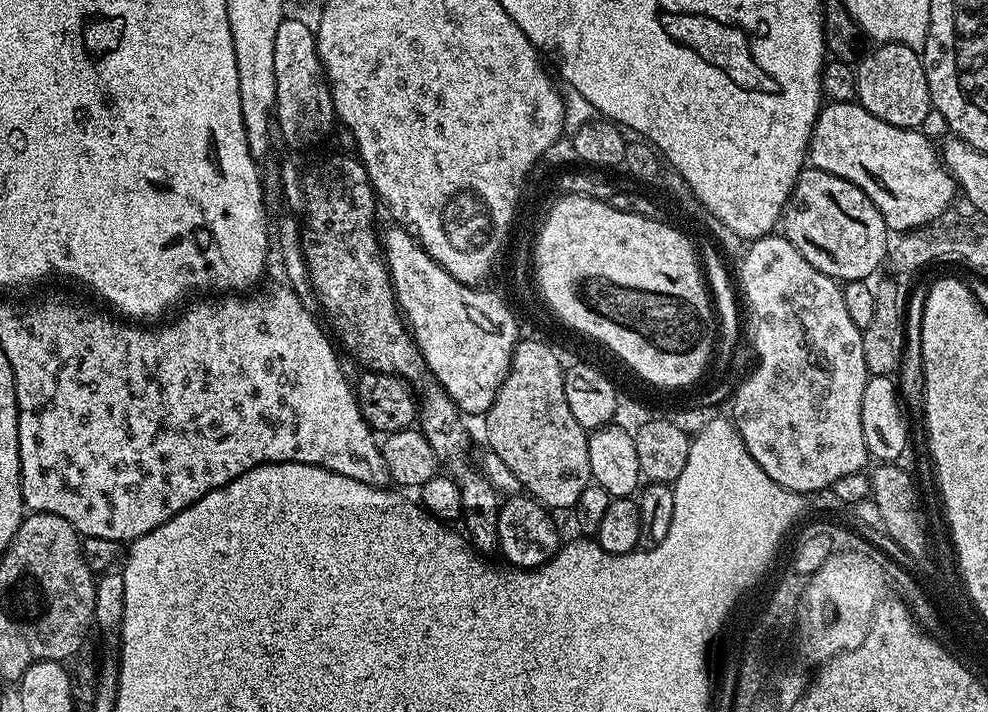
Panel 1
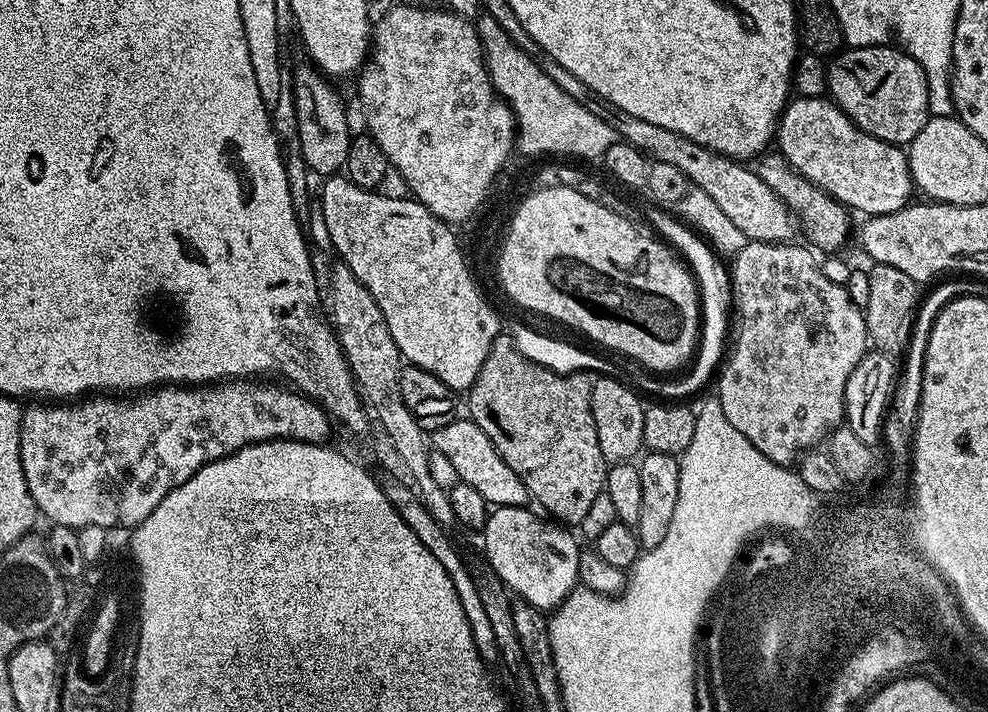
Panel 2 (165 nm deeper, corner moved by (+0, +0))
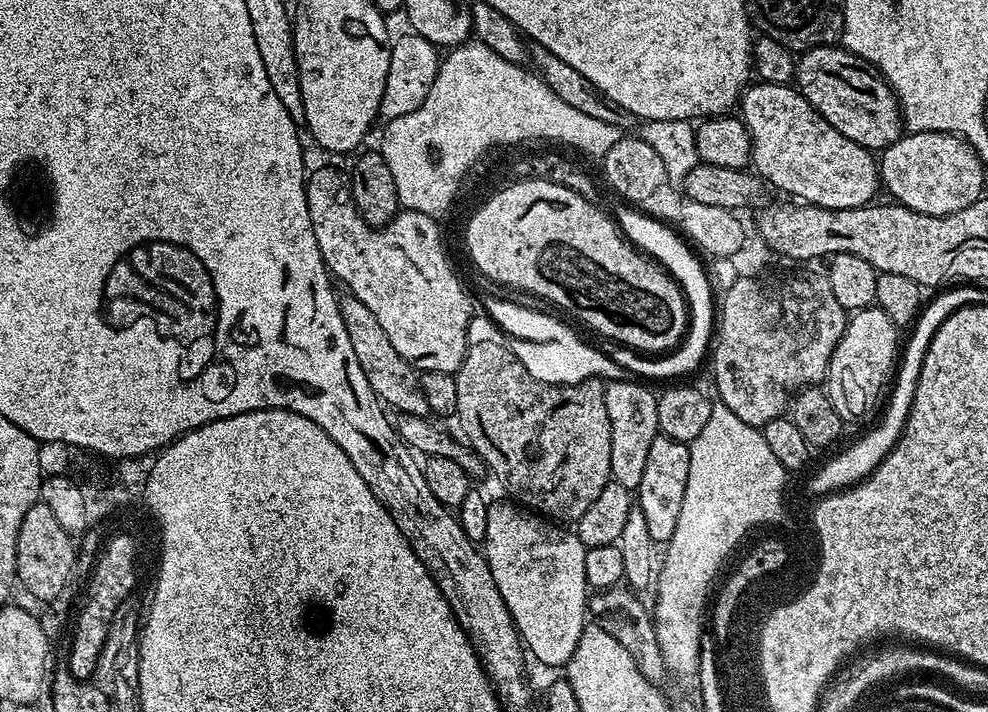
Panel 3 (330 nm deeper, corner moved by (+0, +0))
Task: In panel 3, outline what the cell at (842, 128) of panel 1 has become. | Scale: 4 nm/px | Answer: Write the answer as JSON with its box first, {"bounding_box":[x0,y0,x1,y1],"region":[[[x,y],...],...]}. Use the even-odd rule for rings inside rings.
{"bounding_box":[738,82,881,208],"region":[[[756,82],[743,93],[738,104],[738,112],[752,139],[752,163],[761,180],[789,192],[789,197],[805,204],[814,204],[817,208],[863,208],[877,199],[876,191],[881,191],[878,160],[869,149],[850,142],[846,134],[838,134],[810,102],[795,87],[787,84],[766,84]]]}

